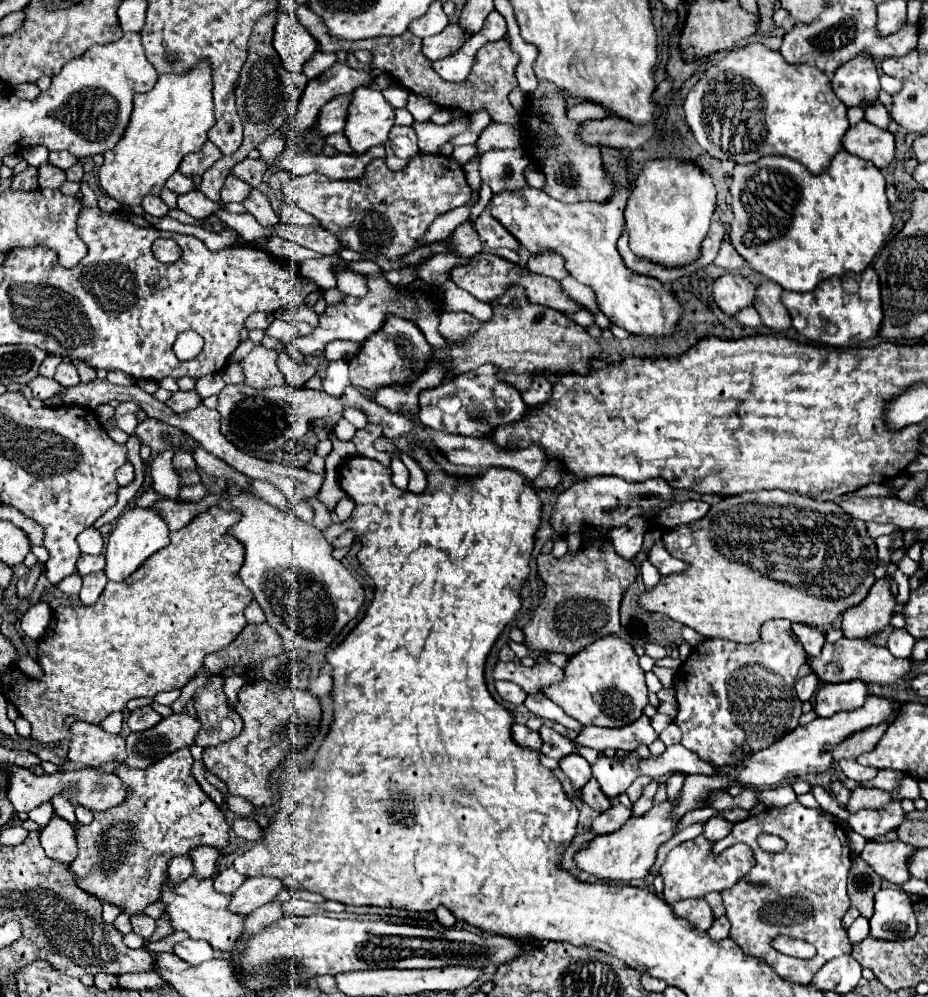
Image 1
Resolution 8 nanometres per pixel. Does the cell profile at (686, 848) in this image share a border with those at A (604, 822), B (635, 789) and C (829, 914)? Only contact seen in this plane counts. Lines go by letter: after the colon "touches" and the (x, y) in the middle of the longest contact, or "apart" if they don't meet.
A: apart
B: apart
C: touches (729, 847)

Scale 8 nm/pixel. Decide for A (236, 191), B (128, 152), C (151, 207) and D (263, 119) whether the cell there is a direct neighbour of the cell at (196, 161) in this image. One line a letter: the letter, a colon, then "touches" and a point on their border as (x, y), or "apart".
A: apart
B: touches (189, 153)
C: apart
D: touches (212, 164)

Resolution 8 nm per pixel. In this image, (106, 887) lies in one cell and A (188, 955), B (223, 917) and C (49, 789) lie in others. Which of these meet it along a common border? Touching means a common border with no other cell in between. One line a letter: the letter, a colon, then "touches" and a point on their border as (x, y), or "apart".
A: apart
B: touches (160, 889)
C: touches (124, 798)

